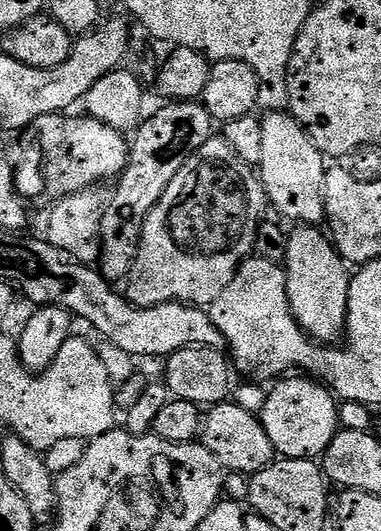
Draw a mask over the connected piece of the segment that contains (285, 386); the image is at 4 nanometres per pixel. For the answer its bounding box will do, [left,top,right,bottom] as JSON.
[262,376,338,460]

